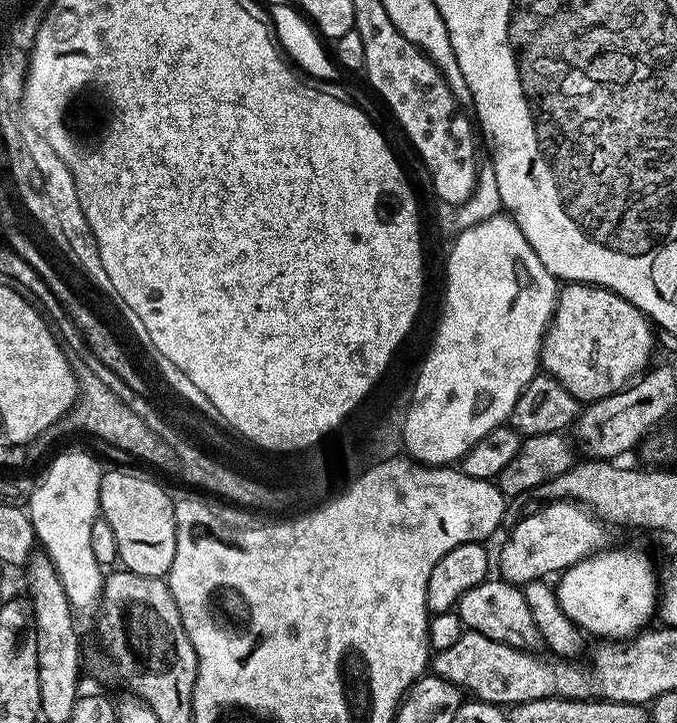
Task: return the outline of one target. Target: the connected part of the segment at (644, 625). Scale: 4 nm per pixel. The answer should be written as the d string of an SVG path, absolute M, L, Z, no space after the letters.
M616 548L613 552L608 551L594 552L574 566L564 569L559 573L560 584L555 585L555 590L562 610L580 629L585 633L593 632L594 635L600 636L596 638L619 642L635 636L637 632L647 629L653 623L658 612L658 580L656 584L656 568L646 553L639 552L636 548Z

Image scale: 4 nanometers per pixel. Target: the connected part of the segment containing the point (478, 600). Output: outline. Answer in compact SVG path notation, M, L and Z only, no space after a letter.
M489 578L466 590L466 594L462 594L460 599L458 611L467 631L481 632L486 634L486 638L494 638L494 642L502 642L524 652L541 647L538 626L534 626L534 617L530 615L530 606L526 606L523 591L503 578Z

